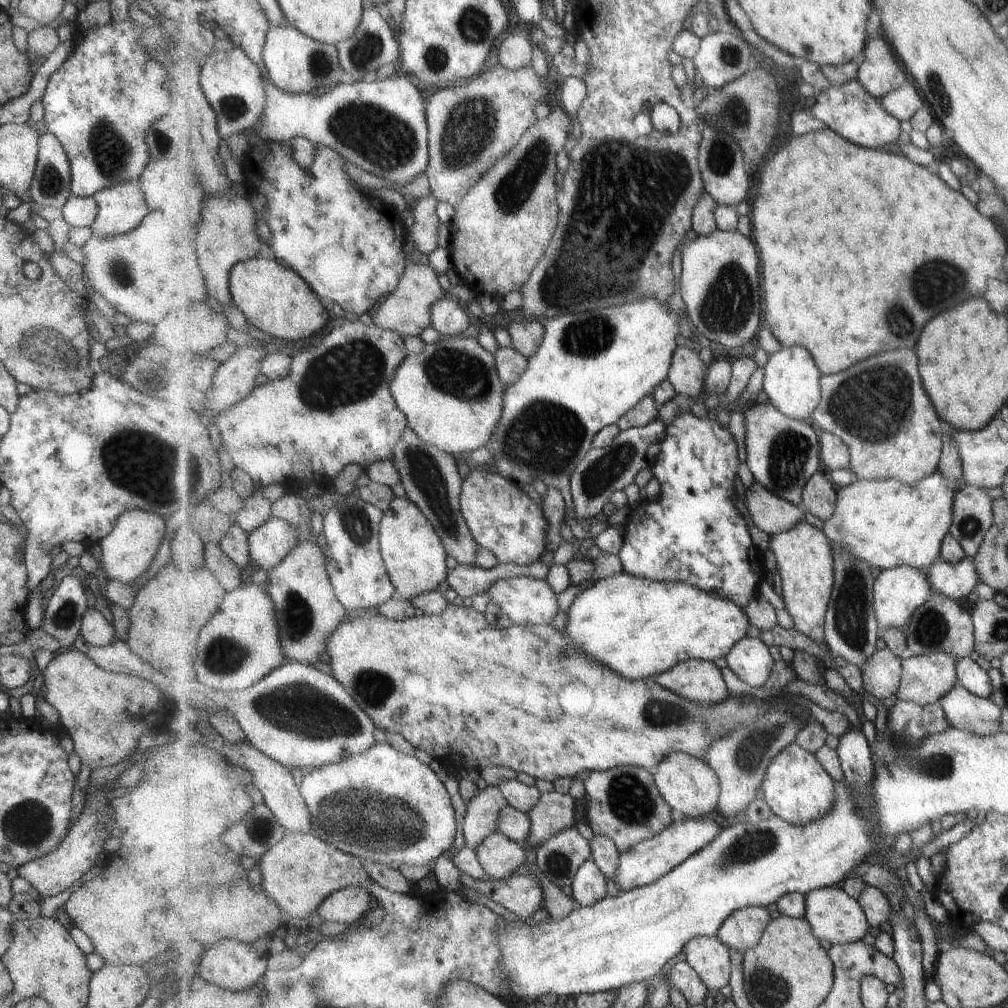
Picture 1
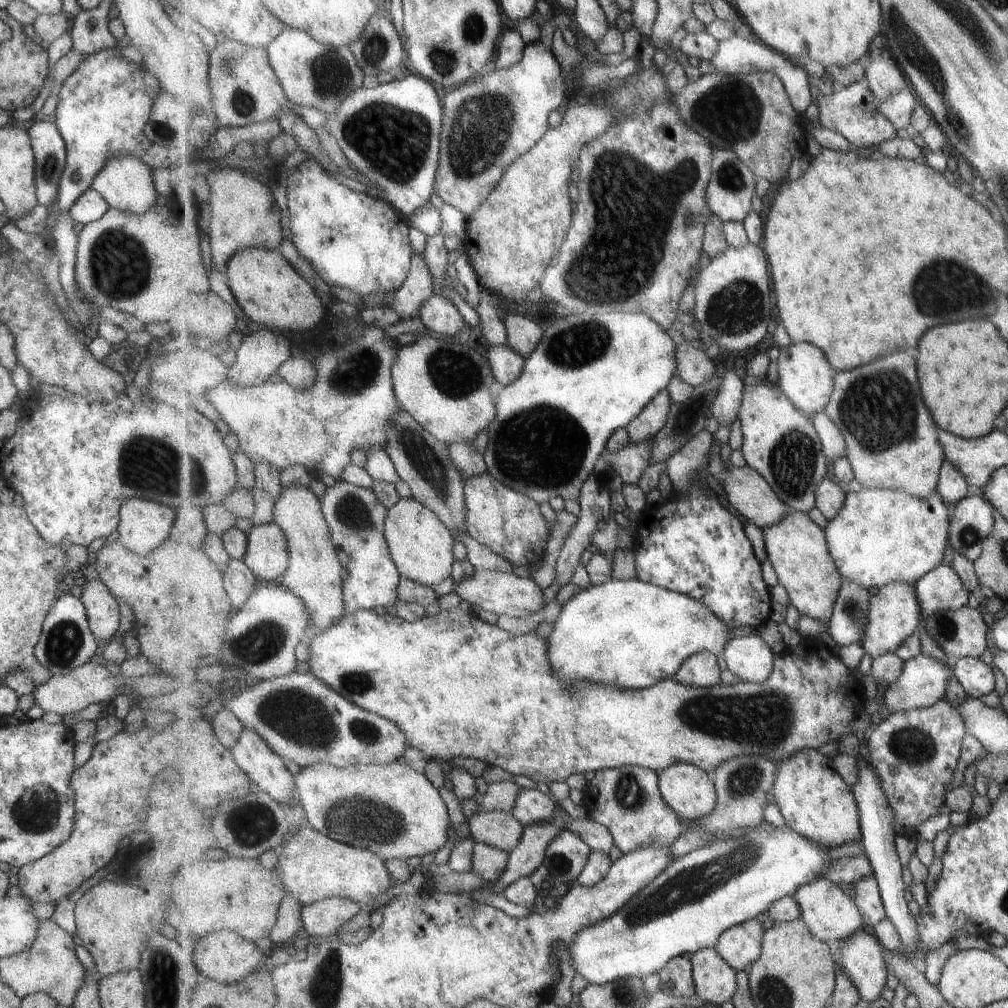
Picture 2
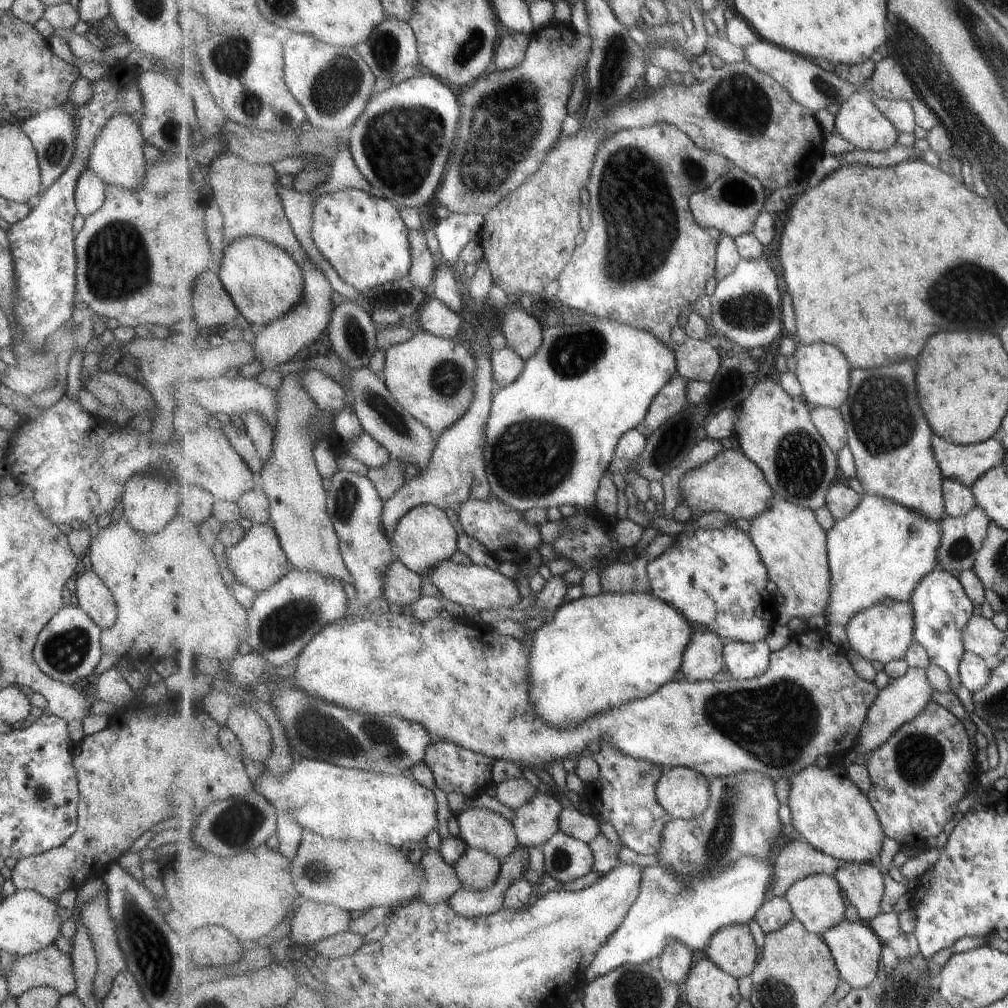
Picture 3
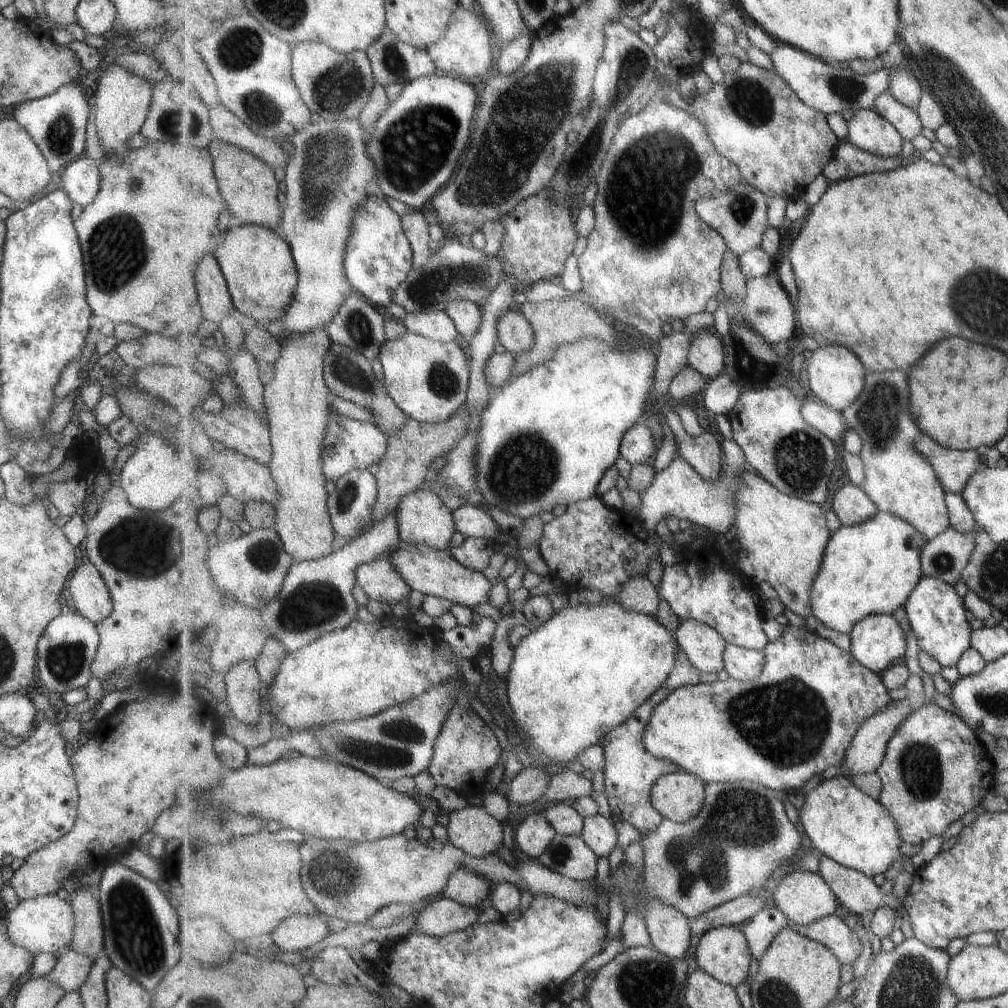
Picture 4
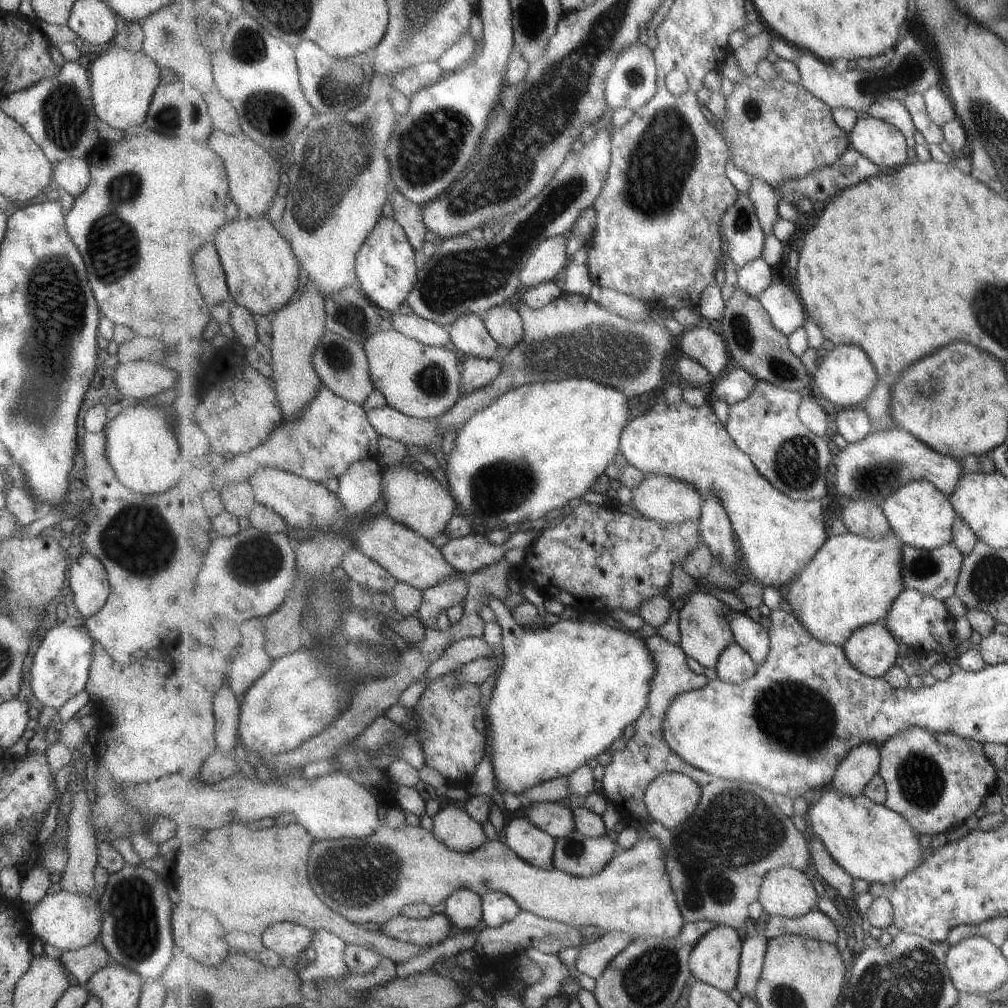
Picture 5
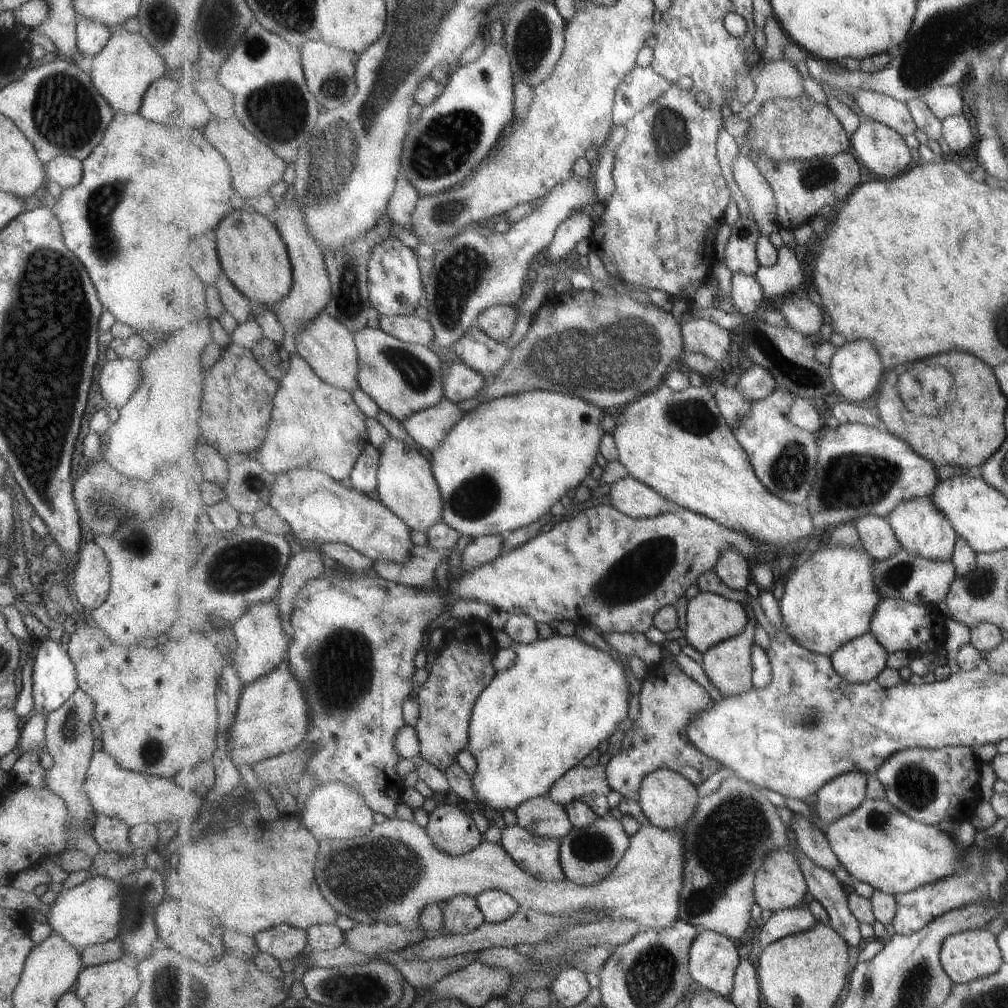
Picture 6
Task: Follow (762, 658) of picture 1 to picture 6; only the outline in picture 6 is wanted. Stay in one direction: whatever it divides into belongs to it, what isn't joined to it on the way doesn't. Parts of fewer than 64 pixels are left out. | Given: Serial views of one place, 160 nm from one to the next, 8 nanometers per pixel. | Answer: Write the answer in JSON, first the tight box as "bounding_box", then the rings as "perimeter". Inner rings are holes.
{"bounding_box":[702,609,757,696],"perimeter":[[[750,609],[749,611],[749,622],[747,622],[747,629],[743,634],[713,646],[711,650],[707,650],[703,655],[702,666],[707,677],[722,694],[727,694],[727,696],[741,696],[741,694],[745,694],[745,692],[749,692],[751,688],[754,688],[754,666],[751,650],[753,650],[753,644],[755,644],[755,625],[757,621],[754,618],[753,611]]]}

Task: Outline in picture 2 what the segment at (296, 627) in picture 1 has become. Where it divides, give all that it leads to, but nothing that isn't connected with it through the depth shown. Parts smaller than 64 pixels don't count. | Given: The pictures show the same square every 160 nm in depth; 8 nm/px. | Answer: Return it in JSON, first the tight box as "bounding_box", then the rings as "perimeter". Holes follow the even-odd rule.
{"bounding_box":[274,485,344,637],"perimeter":[[[289,485],[284,487],[274,508],[274,520],[284,531],[288,540],[290,568],[283,580],[284,585],[297,591],[312,610],[312,628],[310,637],[325,629],[343,617],[344,604],[344,566],[340,560],[339,550],[332,538],[330,524],[325,518],[322,503],[309,487]]]}

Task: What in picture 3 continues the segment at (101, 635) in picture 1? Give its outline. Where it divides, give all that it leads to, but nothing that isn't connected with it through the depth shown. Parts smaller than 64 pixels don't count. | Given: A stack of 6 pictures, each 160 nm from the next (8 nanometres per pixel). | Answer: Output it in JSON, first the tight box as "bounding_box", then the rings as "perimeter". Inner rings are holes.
{"bounding_box":[75,569,116,628],"perimeter":[[[90,569],[75,580],[78,607],[100,628],[107,628],[116,619],[116,604],[109,589]]]}

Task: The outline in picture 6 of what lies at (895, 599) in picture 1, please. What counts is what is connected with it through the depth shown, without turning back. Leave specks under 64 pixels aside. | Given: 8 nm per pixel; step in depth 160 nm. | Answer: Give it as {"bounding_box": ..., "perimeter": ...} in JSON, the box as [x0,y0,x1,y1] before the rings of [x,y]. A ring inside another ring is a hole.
{"bounding_box":[831,632,889,682],"perimeter":[[[867,632],[864,636],[858,637],[855,641],[843,646],[843,649],[835,652],[831,660],[833,660],[835,670],[849,682],[872,682],[887,669],[887,658],[889,658],[889,650],[883,648],[883,644],[879,642],[879,638],[875,638],[873,632]]]}

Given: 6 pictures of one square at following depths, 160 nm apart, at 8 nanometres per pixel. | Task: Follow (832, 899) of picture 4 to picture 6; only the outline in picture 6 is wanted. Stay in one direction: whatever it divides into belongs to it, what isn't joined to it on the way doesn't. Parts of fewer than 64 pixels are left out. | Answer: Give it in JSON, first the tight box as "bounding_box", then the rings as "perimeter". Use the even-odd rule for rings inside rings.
{"bounding_box":[756,850,807,915],"perimeter":[[[787,850],[771,852],[756,878],[756,903],[765,915],[804,906],[807,892],[797,858]]]}

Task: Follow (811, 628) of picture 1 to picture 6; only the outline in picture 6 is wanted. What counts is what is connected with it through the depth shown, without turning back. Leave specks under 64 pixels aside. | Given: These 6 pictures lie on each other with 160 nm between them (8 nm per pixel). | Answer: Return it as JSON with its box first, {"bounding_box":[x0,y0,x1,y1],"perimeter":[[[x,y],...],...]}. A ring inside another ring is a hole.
{"bounding_box":[612,384,815,553],"perimeter":[[[662,384],[657,390],[615,411],[615,415],[617,428],[612,435],[619,450],[619,461],[625,464],[632,478],[655,488],[667,500],[713,518],[731,530],[743,532],[755,538],[761,546],[771,548],[773,553],[777,552],[777,548],[789,548],[795,542],[801,542],[803,538],[809,538],[813,534],[815,520],[807,506],[789,504],[777,498],[777,494],[771,494],[767,486],[763,486],[755,473],[749,454],[729,428],[716,397],[707,386],[689,386],[683,392],[673,392],[669,386]]]}

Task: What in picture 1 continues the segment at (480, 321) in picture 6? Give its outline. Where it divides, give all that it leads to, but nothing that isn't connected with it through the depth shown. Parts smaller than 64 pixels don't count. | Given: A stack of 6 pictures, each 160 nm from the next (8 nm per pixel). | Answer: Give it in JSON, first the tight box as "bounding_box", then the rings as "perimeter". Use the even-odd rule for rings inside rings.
{"bounding_box":[508,318,545,359],"perimeter":[[[524,318],[508,326],[512,336],[512,346],[530,359],[541,348],[545,338],[545,327],[535,318]]]}

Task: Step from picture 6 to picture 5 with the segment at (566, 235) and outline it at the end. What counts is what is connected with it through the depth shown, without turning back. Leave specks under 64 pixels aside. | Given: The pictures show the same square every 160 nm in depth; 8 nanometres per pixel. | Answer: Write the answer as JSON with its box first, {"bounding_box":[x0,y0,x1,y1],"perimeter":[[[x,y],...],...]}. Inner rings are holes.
{"bounding_box":[517,236,568,290],"perimeter":[[[567,236],[543,241],[531,257],[526,261],[521,274],[517,276],[521,286],[519,290],[527,290],[545,282],[558,280],[559,275],[568,266]]]}

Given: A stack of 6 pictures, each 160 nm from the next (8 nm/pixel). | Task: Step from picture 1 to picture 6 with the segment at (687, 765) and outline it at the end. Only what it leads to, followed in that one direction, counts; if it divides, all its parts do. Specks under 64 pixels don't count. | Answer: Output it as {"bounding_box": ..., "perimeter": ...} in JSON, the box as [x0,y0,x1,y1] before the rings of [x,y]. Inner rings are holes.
{"bounding_box":[639,769,700,830],"perimeter":[[[659,769],[649,774],[641,786],[639,805],[650,823],[662,830],[683,828],[698,809],[700,802],[697,786],[679,772]]]}

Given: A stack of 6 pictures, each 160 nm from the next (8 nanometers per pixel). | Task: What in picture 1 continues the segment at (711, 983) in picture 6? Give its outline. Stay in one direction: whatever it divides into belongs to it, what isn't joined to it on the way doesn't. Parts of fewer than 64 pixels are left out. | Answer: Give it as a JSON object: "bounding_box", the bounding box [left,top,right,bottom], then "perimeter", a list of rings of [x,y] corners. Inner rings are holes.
{"bounding_box":[718,907,770,952],"perimeter":[[[749,907],[733,914],[718,932],[721,942],[739,952],[754,949],[770,925],[768,907]]]}

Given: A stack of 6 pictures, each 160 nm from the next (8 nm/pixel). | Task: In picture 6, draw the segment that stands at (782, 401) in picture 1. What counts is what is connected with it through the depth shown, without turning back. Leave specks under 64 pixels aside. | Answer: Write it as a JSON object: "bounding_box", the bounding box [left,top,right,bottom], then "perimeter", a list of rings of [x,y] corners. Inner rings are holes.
{"bounding_box":[828,340,886,404],"perimeter":[[[863,340],[846,342],[842,347],[837,347],[828,367],[838,398],[859,404],[875,394],[875,389],[881,384],[881,378],[884,378],[886,371],[878,350],[871,342]]]}

